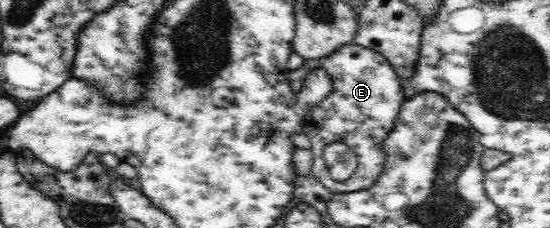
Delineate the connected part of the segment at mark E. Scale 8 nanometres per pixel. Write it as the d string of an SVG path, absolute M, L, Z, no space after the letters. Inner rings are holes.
M354 42L340 47L340 50L324 59L305 60L300 68L289 72L287 78L294 92L300 91L304 77L314 69L324 69L326 73L330 73L332 91L326 98L320 100L320 104L312 107L303 118L303 132L311 141L312 175L333 194L346 194L368 189L378 181L384 171L386 152L382 148L382 143L394 129L402 103L408 97L408 94L404 94L402 80L384 55L378 51L361 47ZM335 141L345 143L356 153L358 165L352 176L345 181L332 179L328 173L328 166L322 158L324 147Z

